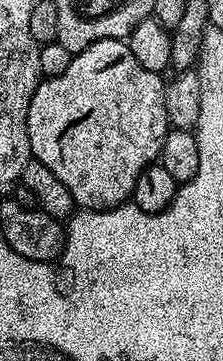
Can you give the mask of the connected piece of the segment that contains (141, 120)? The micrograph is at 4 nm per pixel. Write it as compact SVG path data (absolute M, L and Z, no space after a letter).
M98 40L93 42L89 46L85 46L85 50L72 55L69 67L62 74L40 79L39 85L35 88L35 93L31 95L29 114L27 115L27 133L29 134L31 155L45 166L49 166L49 170L53 170L53 174L57 174L57 178L61 178L61 182L65 182L65 186L69 186L69 194L73 194L76 205L80 209L98 210L101 208L116 208L119 204L126 204L131 200L131 191L137 186L137 178L146 168L151 167L158 161L159 151L165 142L165 134L169 130L167 115L165 114L166 93L164 77L160 73L145 70L145 66L141 66L141 62L137 62L137 58L133 58L133 50L129 50L126 42L123 40Z

